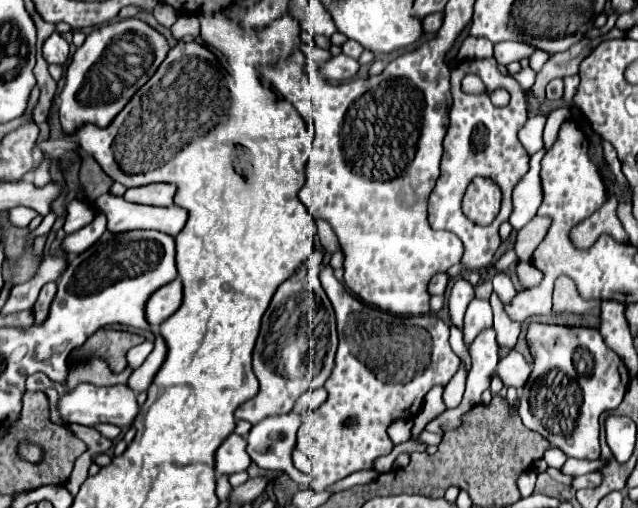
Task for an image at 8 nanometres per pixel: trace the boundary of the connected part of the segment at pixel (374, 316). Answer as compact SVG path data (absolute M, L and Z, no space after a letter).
M330 266L322 268L320 282L336 312L340 344L336 352L336 366L324 384L324 388L328 390L328 400L318 410L304 414L304 422L297 432L296 448L300 448L312 464L310 488L314 492L326 490L328 486L350 476L352 472L372 468L372 462L378 456L384 456L394 448L386 434L386 426L394 418L414 418L430 388L436 384L446 386L446 382L454 376L454 372L460 366L460 358L452 352L448 344L448 324L438 316L428 314L404 318L372 306L364 306L336 280L334 270Z

